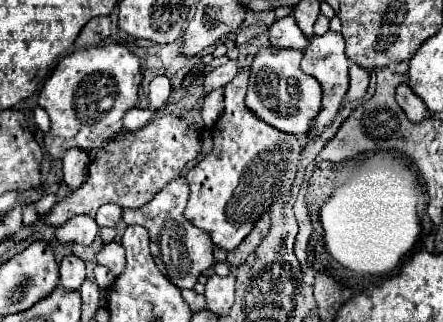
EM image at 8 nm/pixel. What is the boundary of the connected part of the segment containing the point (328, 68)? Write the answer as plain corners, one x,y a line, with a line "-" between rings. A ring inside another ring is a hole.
325,32
323,36
313,36
309,40
309,46
303,52
303,60
301,60
301,70
313,78
319,80
321,90
323,90
323,100
321,100
321,110
315,116
315,120
311,122
311,128
307,132
307,140
315,142
319,138
319,134
333,124
337,112
343,106
343,98
347,94
349,88
349,58
345,56
345,40
341,36
341,32

